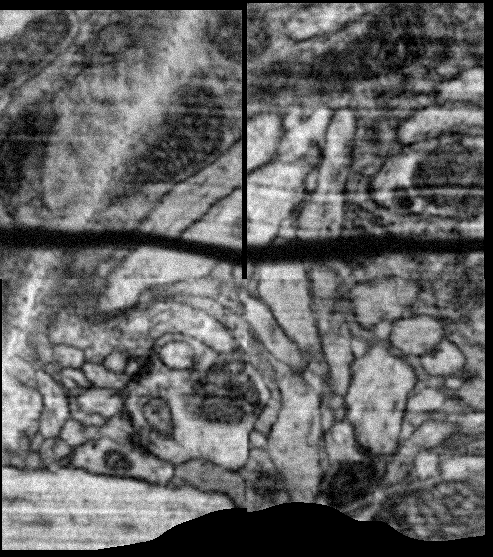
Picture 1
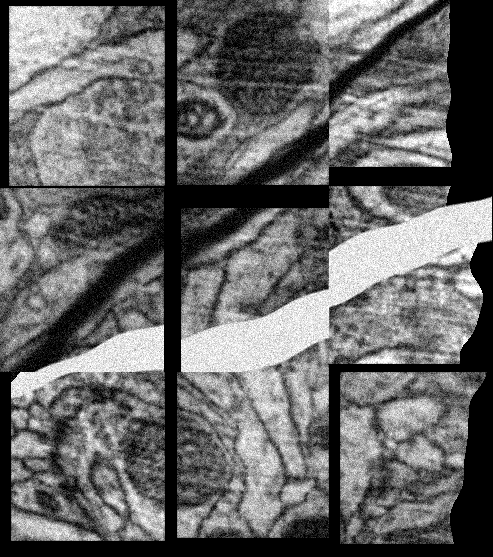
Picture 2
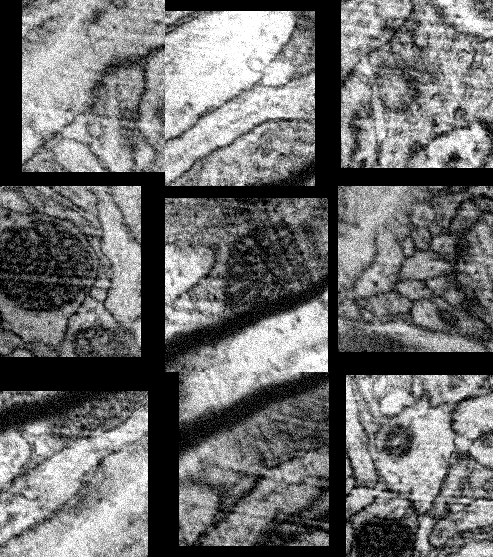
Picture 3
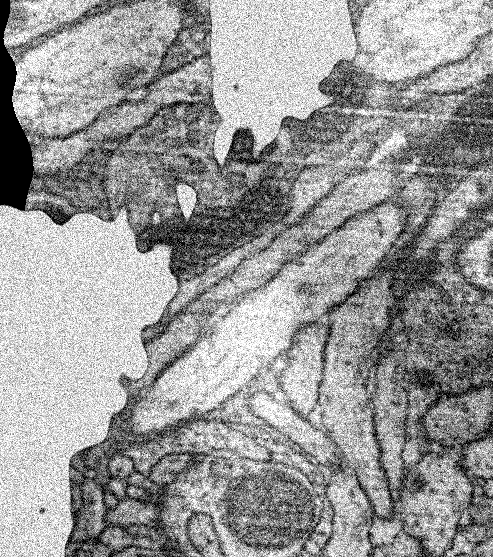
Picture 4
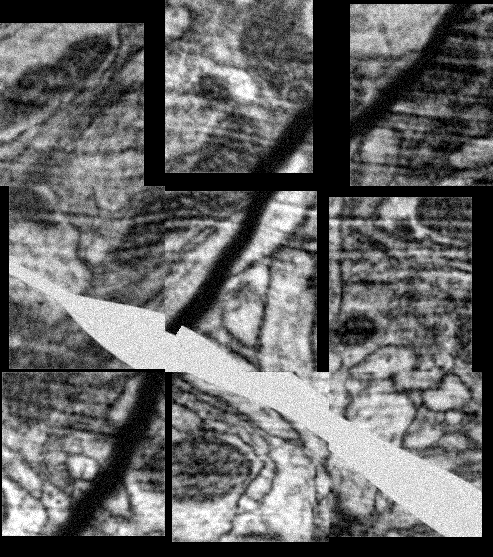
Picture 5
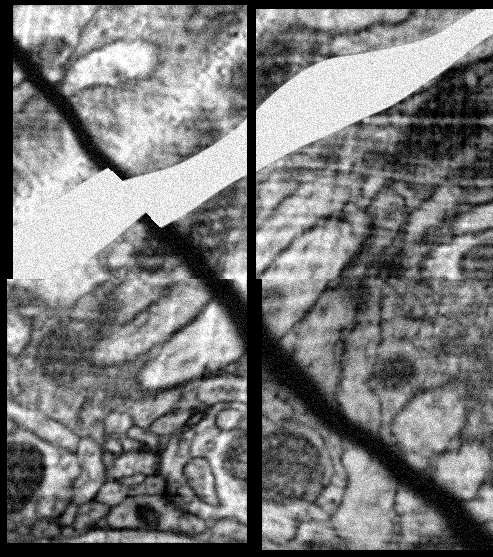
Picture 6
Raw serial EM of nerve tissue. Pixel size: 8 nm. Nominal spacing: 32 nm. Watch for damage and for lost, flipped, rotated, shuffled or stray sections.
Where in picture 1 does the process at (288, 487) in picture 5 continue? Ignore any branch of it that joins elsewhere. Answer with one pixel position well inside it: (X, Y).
(295, 444)

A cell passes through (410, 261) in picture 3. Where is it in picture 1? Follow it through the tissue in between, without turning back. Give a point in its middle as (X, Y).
(110, 404)

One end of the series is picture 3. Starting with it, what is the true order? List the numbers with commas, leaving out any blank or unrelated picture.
3, 2, 4, 6, 5, 1

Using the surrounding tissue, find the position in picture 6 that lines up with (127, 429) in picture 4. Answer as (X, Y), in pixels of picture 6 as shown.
(129, 389)

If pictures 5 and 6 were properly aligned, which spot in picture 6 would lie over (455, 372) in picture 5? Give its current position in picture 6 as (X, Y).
(488, 477)

